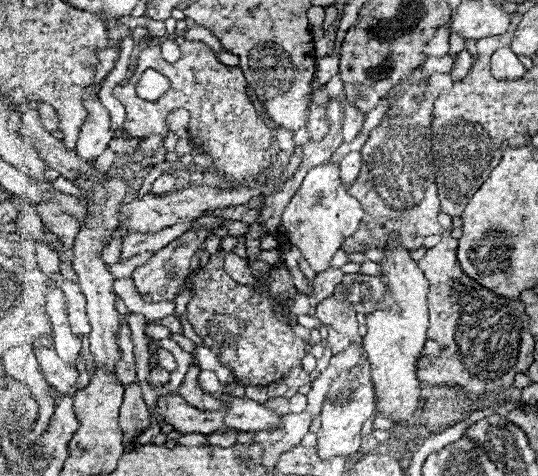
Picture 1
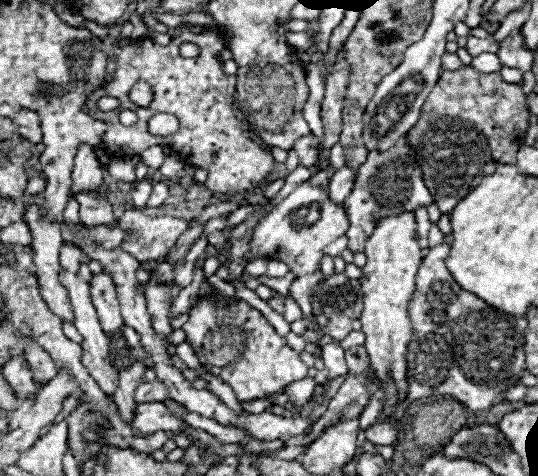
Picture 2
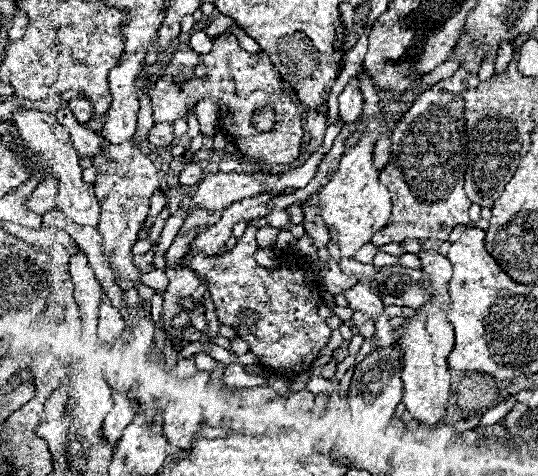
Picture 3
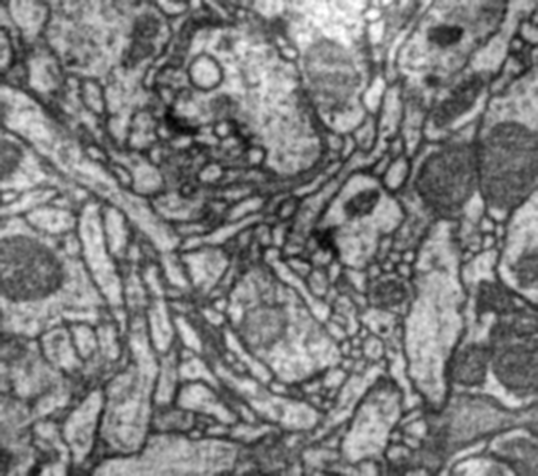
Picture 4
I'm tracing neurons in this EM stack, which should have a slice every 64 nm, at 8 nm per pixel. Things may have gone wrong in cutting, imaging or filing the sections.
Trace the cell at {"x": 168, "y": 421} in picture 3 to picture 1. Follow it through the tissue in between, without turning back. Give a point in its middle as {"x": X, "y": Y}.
{"x": 134, "y": 416}

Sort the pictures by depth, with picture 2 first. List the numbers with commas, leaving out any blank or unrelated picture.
2, 4, 1, 3

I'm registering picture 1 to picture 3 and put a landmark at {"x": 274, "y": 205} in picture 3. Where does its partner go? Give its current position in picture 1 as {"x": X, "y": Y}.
{"x": 245, "y": 214}

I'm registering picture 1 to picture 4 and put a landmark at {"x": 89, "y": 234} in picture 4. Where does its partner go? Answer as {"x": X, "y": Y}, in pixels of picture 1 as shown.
{"x": 47, "y": 253}

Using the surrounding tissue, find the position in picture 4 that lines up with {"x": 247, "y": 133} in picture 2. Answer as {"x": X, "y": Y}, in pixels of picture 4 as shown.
{"x": 306, "y": 119}

